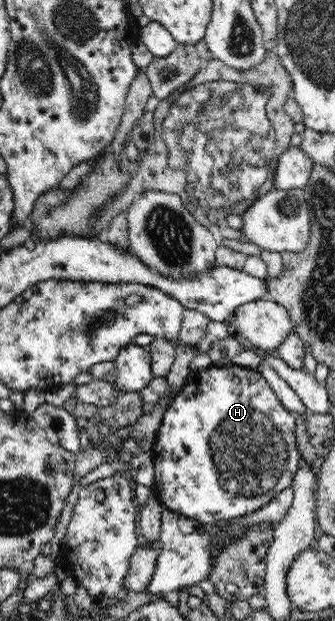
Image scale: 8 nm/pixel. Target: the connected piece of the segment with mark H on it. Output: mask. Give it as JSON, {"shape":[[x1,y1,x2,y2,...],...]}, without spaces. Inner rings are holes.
{"shape":[[229,364,221,368,209,366,207,369,197,370,191,381,183,385,183,388,174,396,174,400,166,407,150,455,153,458,153,469,155,469,152,492,163,507,178,515,195,519,201,525,244,517,259,510,273,500,279,492,291,486,293,475,297,472,297,462,299,462,299,451,295,443,295,415,285,410,259,370,237,364]]}

